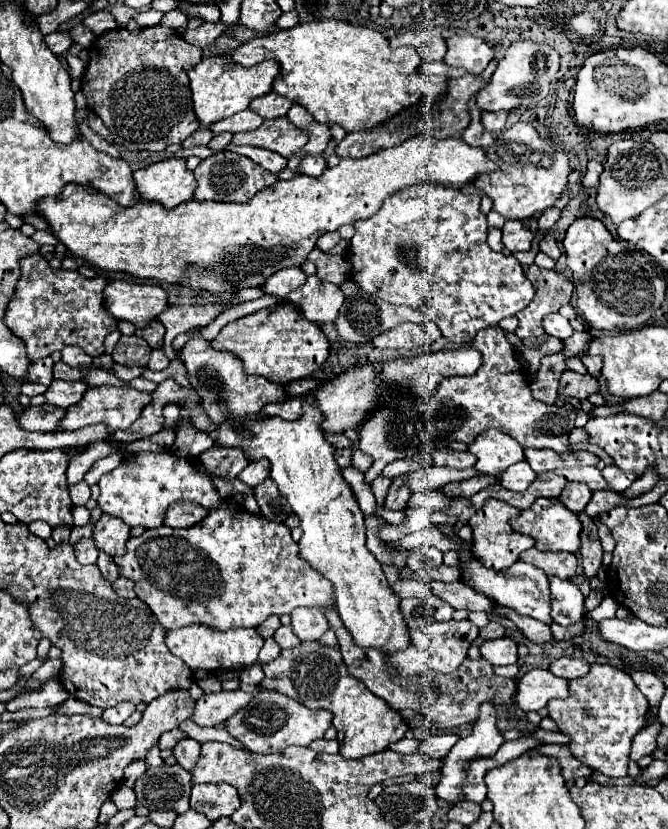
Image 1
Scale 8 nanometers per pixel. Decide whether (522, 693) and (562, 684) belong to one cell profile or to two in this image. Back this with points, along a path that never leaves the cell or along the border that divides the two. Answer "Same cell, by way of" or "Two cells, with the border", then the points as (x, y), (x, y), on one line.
Same cell, by way of (560, 686)

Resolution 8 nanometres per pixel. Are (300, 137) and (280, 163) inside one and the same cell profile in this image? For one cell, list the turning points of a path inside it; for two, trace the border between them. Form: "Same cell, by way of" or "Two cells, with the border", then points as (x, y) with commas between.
Two cells, with the border (231, 144), (237, 146), (261, 147), (262, 149), (269, 149), (270, 151), (274, 151), (274, 153), (279, 153), (282, 157), (287, 158)

